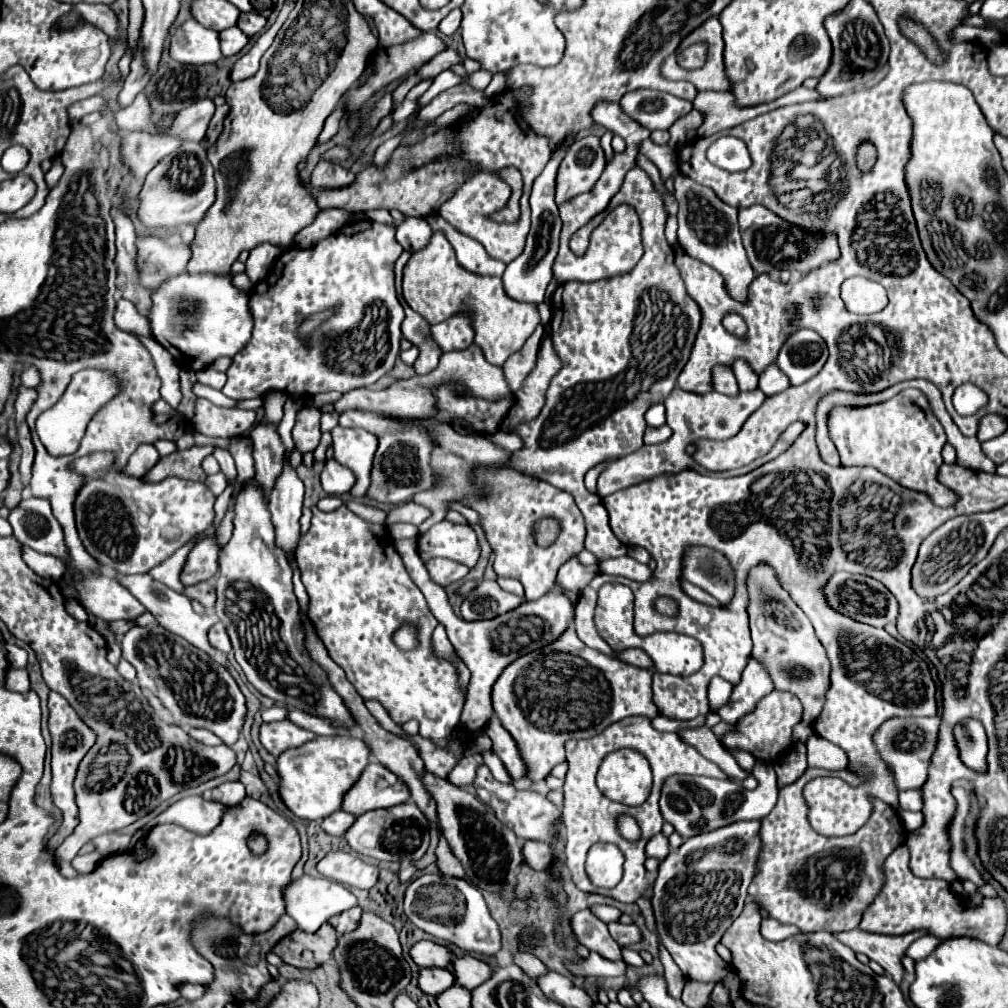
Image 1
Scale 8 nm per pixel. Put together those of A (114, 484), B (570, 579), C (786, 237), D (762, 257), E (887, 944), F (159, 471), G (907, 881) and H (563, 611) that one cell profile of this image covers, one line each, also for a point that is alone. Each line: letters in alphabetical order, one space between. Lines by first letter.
A
B
C D
E
F
G
H

